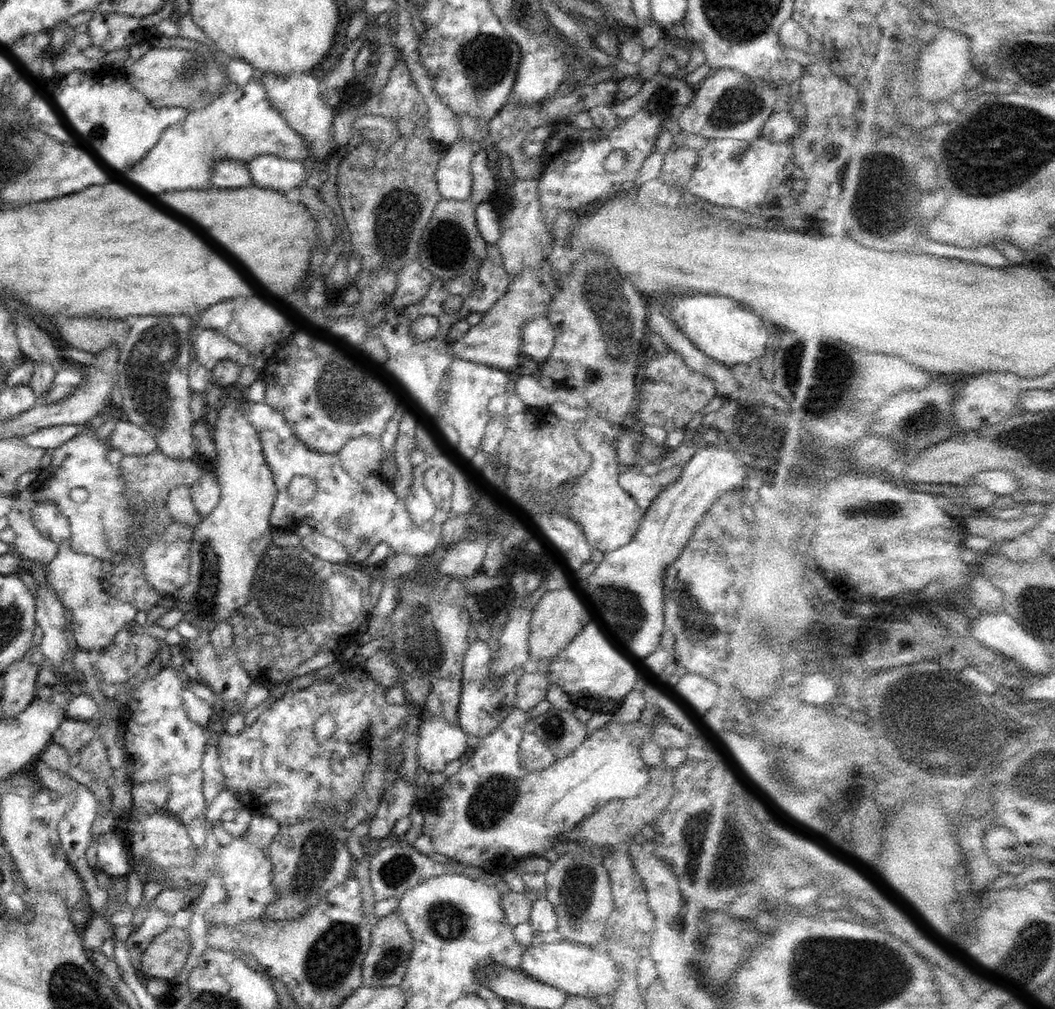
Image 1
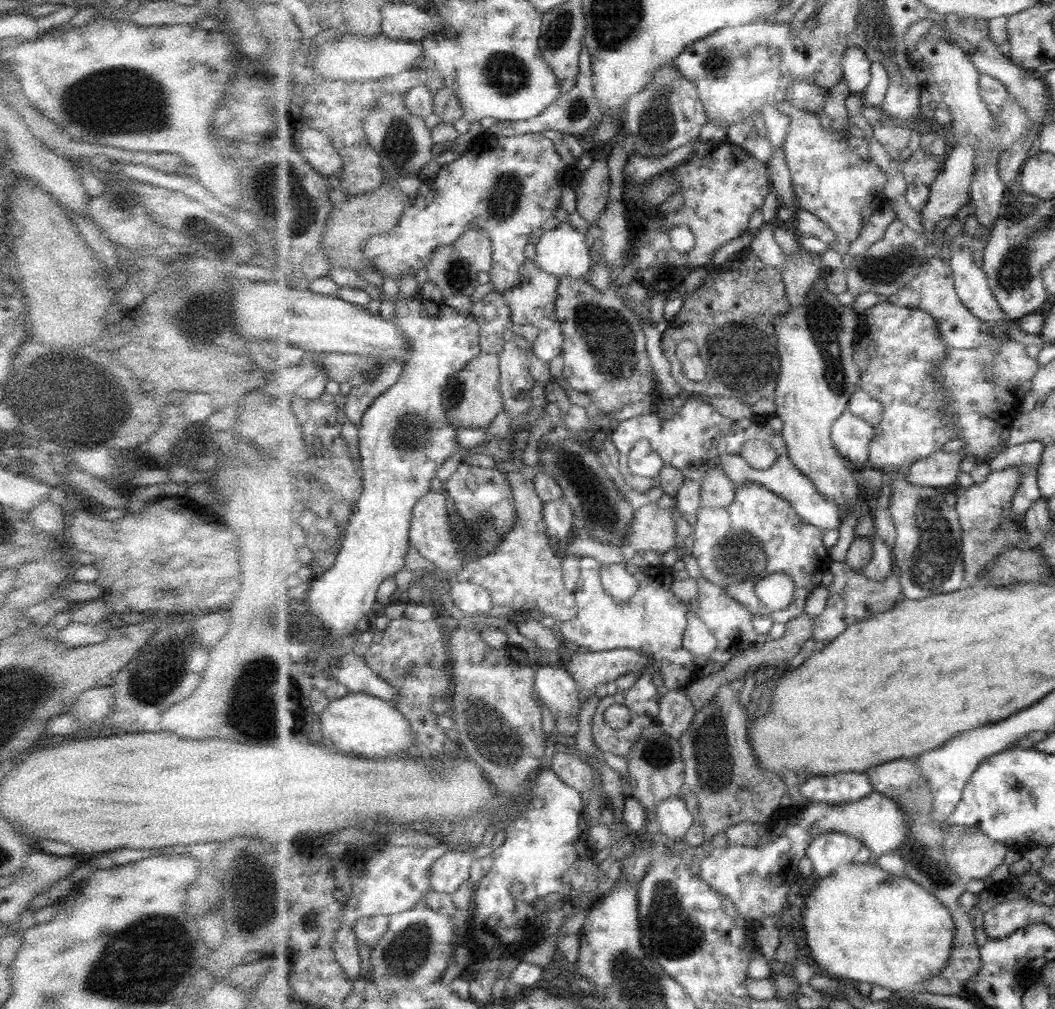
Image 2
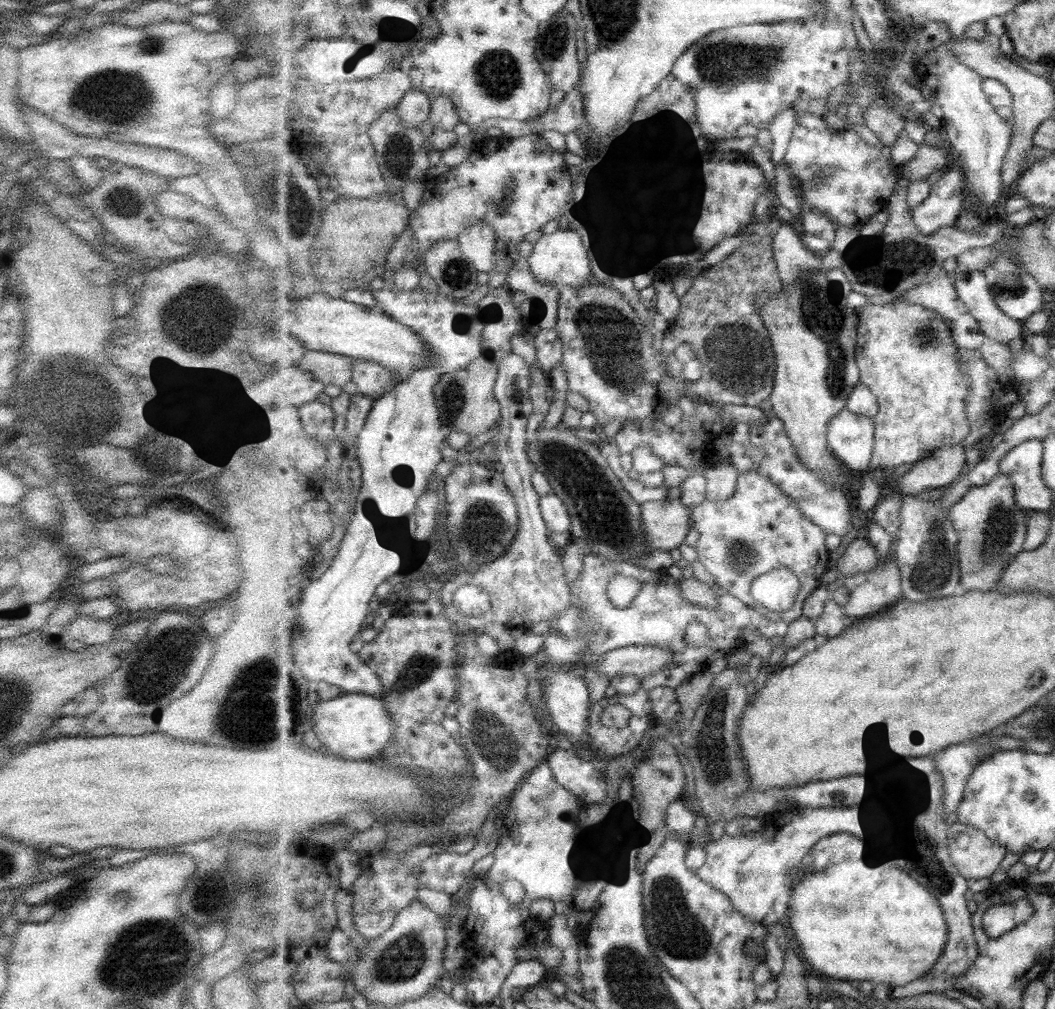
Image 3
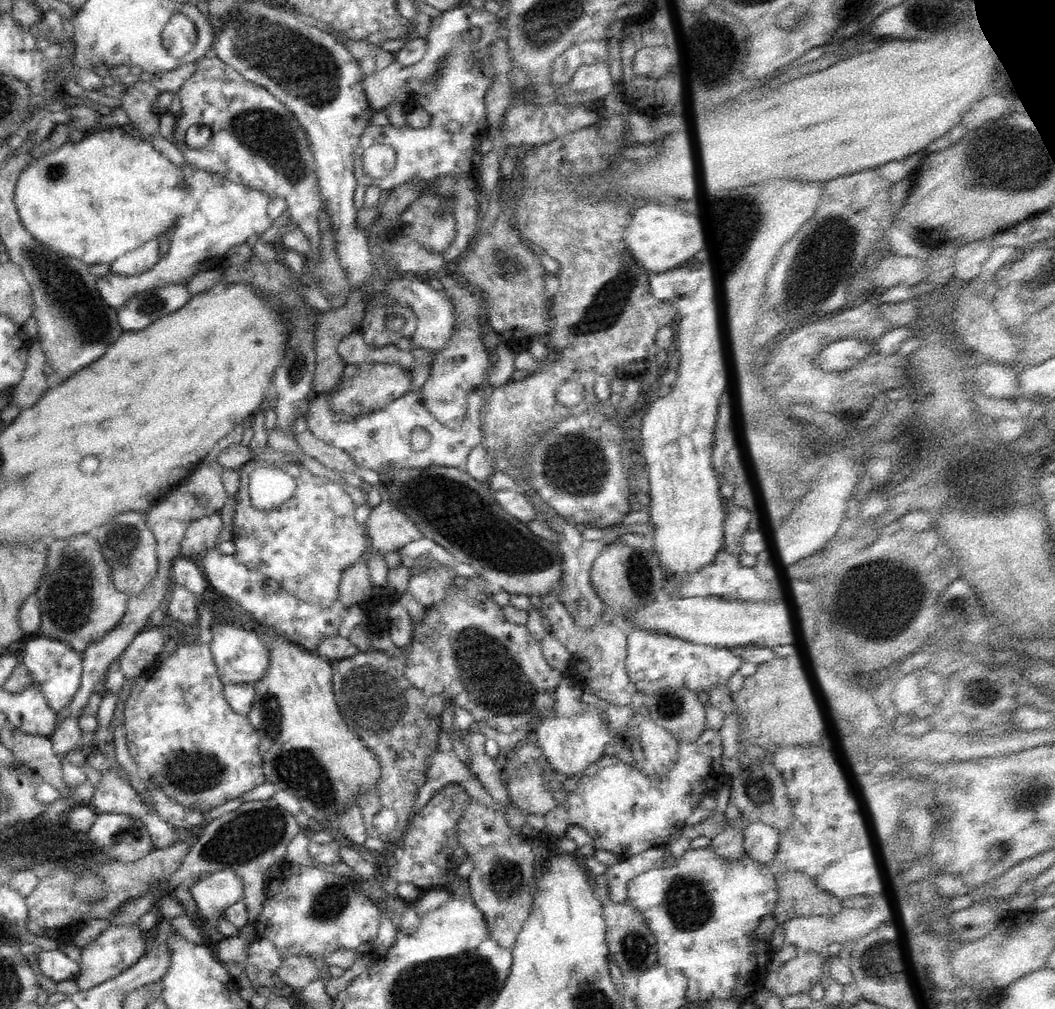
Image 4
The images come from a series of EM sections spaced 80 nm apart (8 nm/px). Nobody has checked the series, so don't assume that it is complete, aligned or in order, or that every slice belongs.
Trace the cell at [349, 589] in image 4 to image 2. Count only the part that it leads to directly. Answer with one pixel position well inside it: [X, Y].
[719, 491]

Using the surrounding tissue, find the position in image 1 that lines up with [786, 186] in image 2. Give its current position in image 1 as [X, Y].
[208, 752]

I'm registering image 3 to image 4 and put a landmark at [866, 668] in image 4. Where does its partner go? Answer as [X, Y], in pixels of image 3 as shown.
[225, 255]

